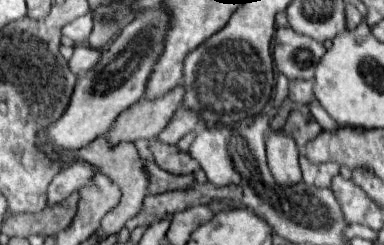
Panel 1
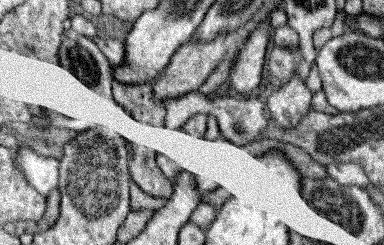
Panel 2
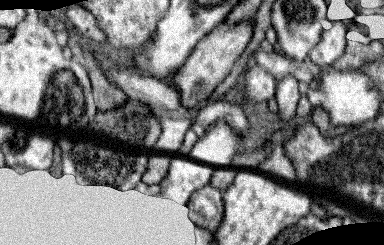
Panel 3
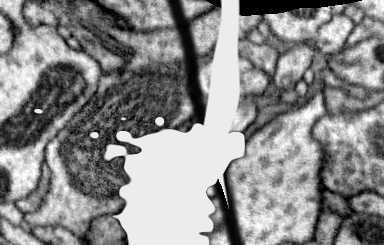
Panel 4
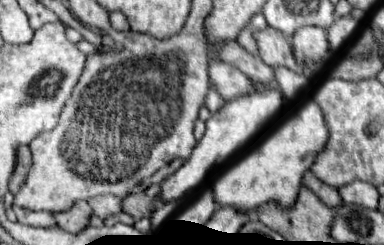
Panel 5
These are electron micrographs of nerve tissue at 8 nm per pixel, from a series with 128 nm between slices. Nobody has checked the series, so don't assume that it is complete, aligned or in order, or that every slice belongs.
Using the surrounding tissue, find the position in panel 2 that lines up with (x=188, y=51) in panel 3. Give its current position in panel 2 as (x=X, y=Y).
(x=196, y=27)

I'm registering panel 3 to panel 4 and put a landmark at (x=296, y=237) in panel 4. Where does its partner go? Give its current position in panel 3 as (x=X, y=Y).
(x=304, y=209)

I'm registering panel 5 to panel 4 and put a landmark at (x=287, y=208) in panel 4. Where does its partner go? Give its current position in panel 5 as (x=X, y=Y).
(x=258, y=184)

